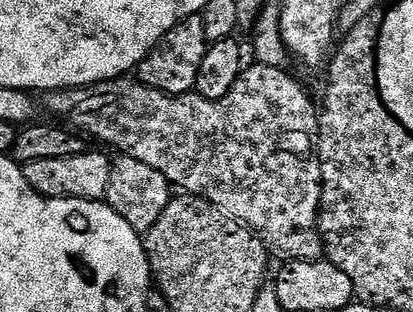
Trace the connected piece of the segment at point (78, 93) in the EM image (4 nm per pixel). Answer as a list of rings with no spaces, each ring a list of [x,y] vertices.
[[[257,62],[250,65],[250,69],[236,82],[236,86],[224,98],[219,100],[206,100],[197,94],[185,96],[169,96],[163,92],[157,92],[147,84],[134,78],[119,78],[106,80],[102,84],[92,84],[89,88],[63,88],[61,92],[48,92],[44,96],[44,108],[51,112],[59,121],[65,122],[71,129],[85,134],[87,137],[95,136],[102,144],[111,144],[123,156],[136,158],[136,162],[144,162],[144,166],[152,166],[152,170],[160,170],[175,189],[186,194],[202,197],[203,200],[211,200],[213,204],[242,221],[251,232],[257,234],[264,241],[271,253],[279,252],[291,260],[317,260],[323,255],[324,245],[320,231],[320,209],[322,206],[322,162],[316,141],[319,139],[319,109],[314,109],[314,100],[306,93],[306,88],[293,76],[286,72],[285,67],[277,68]]]

